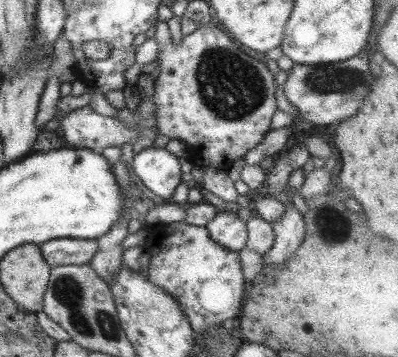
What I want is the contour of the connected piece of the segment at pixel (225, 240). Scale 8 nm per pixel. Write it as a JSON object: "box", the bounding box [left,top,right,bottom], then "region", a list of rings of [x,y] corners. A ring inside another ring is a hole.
{"box":[206,211,247,252],"region":[[[220,211],[206,223],[206,230],[210,239],[216,244],[237,252],[245,248],[247,228],[244,222],[231,211]]]}

